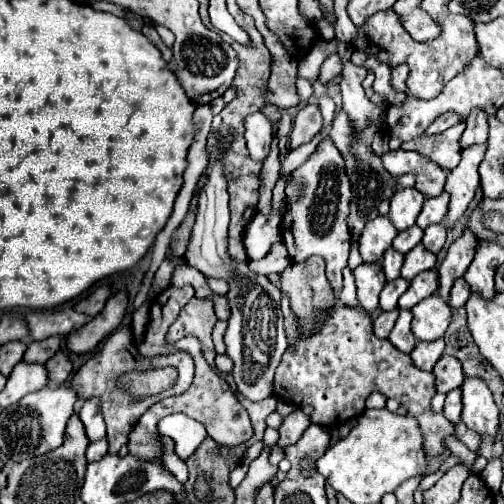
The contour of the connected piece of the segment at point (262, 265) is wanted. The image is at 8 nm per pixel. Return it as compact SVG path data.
M281 241L274 243L272 249L261 260L249 261L248 267L255 273L269 275L272 273L280 273L290 263L290 258L286 246Z

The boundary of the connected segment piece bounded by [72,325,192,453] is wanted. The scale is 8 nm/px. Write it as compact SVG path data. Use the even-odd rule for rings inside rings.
M122 325L120 329L116 329L102 345L100 351L96 351L78 371L76 375L72 377L72 389L76 391L76 395L80 399L90 399L90 397L98 397L100 399L100 411L102 411L102 417L104 417L104 423L108 427L108 453L118 453L122 445L128 443L128 435L130 431L136 427L138 419L146 413L148 407L152 407L154 403L162 401L164 397L168 395L178 395L182 391L188 389L188 385L192 383L192 357L188 357L186 353L174 353L174 355L160 355L160 357L152 357L152 359L146 359L146 357L134 357L134 353L128 349L132 347L134 343L134 337L132 337L132 329L128 325ZM106 343L110 343L110 347L106 347ZM128 345L128 347L126 347ZM156 367L176 367L178 369L178 381L172 389L156 395L156 397L148 397L148 399L142 399L142 401L134 401L130 397L130 393L126 393L120 385L118 385L118 377L132 371L132 369L156 369Z

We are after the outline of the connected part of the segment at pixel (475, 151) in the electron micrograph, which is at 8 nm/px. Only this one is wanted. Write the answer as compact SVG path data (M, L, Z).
M472 145L472 149L464 149L458 167L448 173L448 181L444 187L450 193L450 209L448 209L450 213L444 219L444 225L448 229L458 221L458 217L462 217L462 213L466 211L468 203L476 193L476 187L480 183L478 165L484 157L484 151L486 145Z

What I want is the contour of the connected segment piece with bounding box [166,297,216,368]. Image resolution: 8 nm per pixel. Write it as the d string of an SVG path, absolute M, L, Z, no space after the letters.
M194 297L178 315L178 319L172 323L166 335L166 343L174 343L185 335L198 337L202 345L202 353L211 367L215 368L216 351L212 345L212 329L216 323L214 307L210 299L198 299Z

